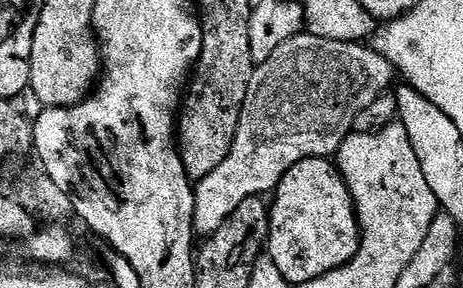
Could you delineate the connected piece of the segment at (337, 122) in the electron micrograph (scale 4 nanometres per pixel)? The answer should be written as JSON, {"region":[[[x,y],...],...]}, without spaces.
{"region":[[[307,30],[302,31],[301,35],[295,38],[287,38],[287,42],[283,42],[283,46],[279,46],[279,50],[275,50],[275,54],[271,54],[271,58],[267,58],[267,62],[254,67],[251,74],[251,86],[247,86],[247,98],[243,102],[243,110],[239,114],[239,126],[235,130],[235,142],[227,154],[227,158],[223,158],[223,162],[219,162],[219,167],[211,170],[211,174],[207,174],[207,178],[196,181],[193,193],[192,231],[198,237],[201,235],[201,238],[212,236],[215,230],[219,230],[219,226],[223,226],[223,222],[232,214],[235,206],[239,206],[239,202],[252,196],[264,197],[266,194],[272,193],[276,189],[277,183],[283,178],[283,174],[287,174],[287,170],[291,170],[291,166],[295,166],[295,162],[303,162],[307,158],[315,158],[316,156],[336,157],[342,142],[354,131],[359,114],[363,110],[367,110],[371,106],[371,102],[375,102],[379,97],[386,95],[394,87],[393,80],[395,81],[393,64],[387,62],[387,58],[383,58],[383,54],[375,54],[375,50],[369,47],[368,43],[335,42],[335,38],[319,38],[312,36]]]}

